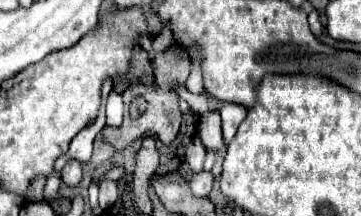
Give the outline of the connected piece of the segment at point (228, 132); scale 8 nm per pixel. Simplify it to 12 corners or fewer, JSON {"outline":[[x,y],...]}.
{"outline":[[225,104],[221,114],[223,140],[229,144],[247,108]]}

